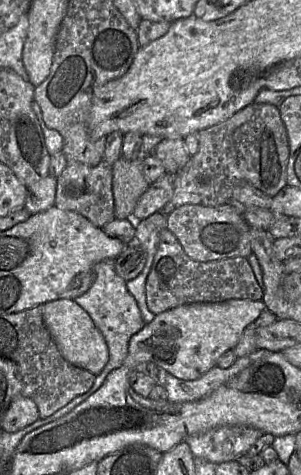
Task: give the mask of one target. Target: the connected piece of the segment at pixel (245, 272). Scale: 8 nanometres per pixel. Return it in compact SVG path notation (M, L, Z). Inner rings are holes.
M164 228L160 232L157 252L145 283L146 303L158 315L191 303L222 302L229 299L262 300L263 288L245 257L199 262L191 259L176 236Z

